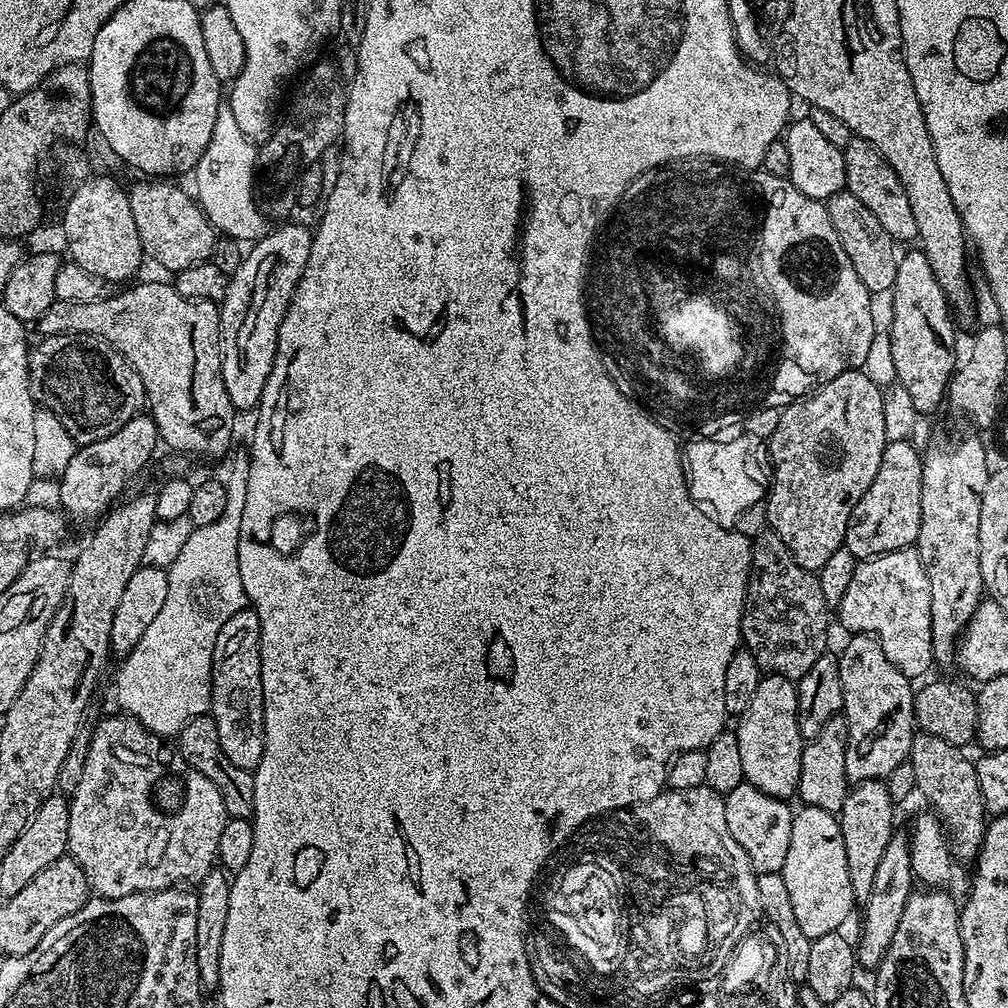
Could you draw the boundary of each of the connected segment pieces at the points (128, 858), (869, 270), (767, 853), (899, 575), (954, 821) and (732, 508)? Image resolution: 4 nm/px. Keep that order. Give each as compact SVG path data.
M127 714L108 716L92 730L92 741L86 754L86 766L82 766L82 778L78 782L78 790L70 793L70 830L68 831L67 855L77 860L84 868L88 879L88 887L97 897L109 900L122 898L126 894L135 892L160 892L163 888L174 888L180 885L195 885L208 872L213 871L217 863L218 837L222 835L222 826L226 826L229 814L222 802L222 794L206 774L198 774L198 770L191 768L180 756L179 751L167 748L165 741L152 733L143 724Z
M847 190L834 194L826 202L830 214L830 226L834 226L834 234L838 234L838 242L842 242L842 250L846 250L846 258L850 258L850 266L854 266L854 274L862 278L862 286L873 294L891 293L894 278L898 274L897 241L893 240L886 230L882 230L882 222L870 214L869 208L859 198Z
M747 782L734 786L724 796L726 806L726 830L734 834L734 842L746 850L746 858L750 858L752 871L783 872L786 862L786 850L790 850L790 830L794 808L787 799L762 794L758 786Z
M915 547L859 561L838 612L840 624L848 634L875 636L882 646L882 654L894 662L903 676L924 676L934 668L930 642L930 578L926 578L922 558Z
M917 731L912 738L910 754L907 763L914 766L914 782L916 792L919 795L928 796L931 811L940 817L940 823L944 826L944 831L948 833L948 844L952 847L952 855L957 861L975 861L980 855L980 847L984 845L984 832L990 823L989 817L984 811L982 802L982 790L978 790L978 774L975 763L963 756L964 753L959 747L950 742L943 741L942 738L934 737L933 734Z
M741 434L732 436L729 440L724 438L692 438L687 441L688 445L683 445L682 460L686 465L686 479L688 481L688 491L692 493L692 499L697 504L703 506L710 513L713 520L724 528L732 528L736 523L738 514L749 506L761 503L766 496L766 485L770 476L766 471L766 464L760 461L762 456L762 444L757 437Z

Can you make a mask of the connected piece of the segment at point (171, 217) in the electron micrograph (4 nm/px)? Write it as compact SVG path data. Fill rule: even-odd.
M156 178L144 183L148 184L136 184L127 189L134 226L138 226L141 249L147 255L149 252L169 274L211 261L218 233L199 203L193 197L191 200L176 182Z

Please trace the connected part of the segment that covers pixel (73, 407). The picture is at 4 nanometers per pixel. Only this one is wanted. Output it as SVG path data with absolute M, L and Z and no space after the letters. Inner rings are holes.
M46 336L39 342L41 344L37 348L35 345L28 353L28 389L32 391L32 399L36 401L41 409L50 411L58 417L62 422L62 426L70 434L70 438L76 441L77 445L83 446L90 442L98 442L102 438L122 430L122 426L126 426L126 422L130 422L134 417L141 415L145 411L146 397L142 386L142 378L136 373L134 366L130 366L130 362L122 353L114 350L99 336Z

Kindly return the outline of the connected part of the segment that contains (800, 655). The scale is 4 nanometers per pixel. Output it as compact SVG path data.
M765 530L762 534L751 537L751 542L748 589L744 595L744 613L740 623L743 647L754 654L761 673L799 682L806 674L806 670L810 670L810 666L814 666L814 662L818 662L818 658L825 655L830 606L826 598L822 598L819 575L798 566L798 562L794 562L794 554L790 554L786 542L782 542L782 538L778 538L776 532Z

